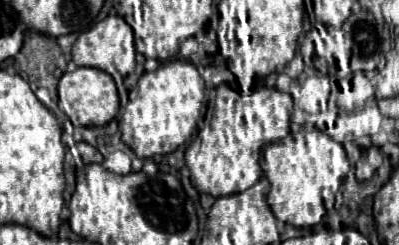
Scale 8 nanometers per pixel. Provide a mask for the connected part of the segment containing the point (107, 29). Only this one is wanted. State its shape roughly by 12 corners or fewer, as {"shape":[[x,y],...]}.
{"shape":[[107,16],[71,48],[77,66],[125,78],[135,70],[131,26]]}

